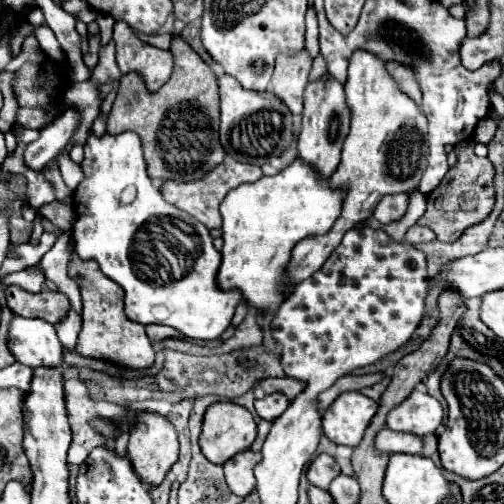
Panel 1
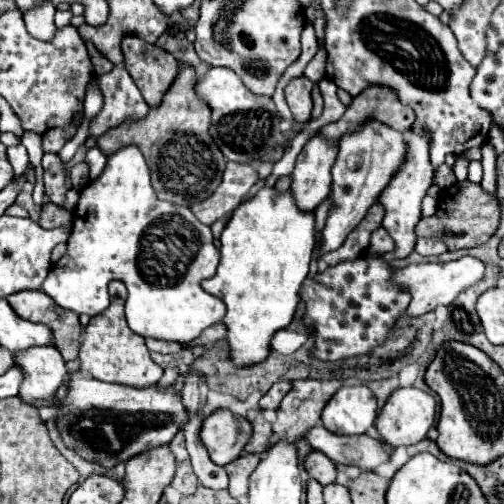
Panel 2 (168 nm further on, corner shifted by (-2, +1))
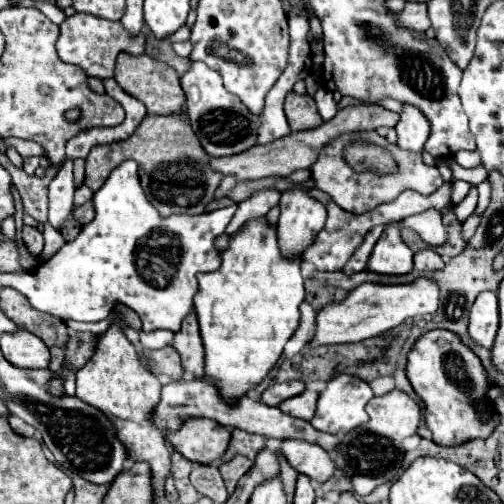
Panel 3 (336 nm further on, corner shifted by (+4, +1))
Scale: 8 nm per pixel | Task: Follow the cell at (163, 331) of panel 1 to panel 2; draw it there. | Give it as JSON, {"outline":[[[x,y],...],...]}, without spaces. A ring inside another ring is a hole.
{"outline":[[[148,337],[148,339],[146,339],[146,345],[148,345],[148,349],[150,349],[150,351],[158,351],[158,353],[178,353],[178,351],[188,349],[186,345],[180,345],[180,343],[174,343],[174,341],[152,339],[152,337]]]}

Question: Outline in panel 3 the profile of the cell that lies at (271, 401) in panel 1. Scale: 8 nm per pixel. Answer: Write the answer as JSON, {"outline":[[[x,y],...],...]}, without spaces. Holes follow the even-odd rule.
{"outline":[[[288,381],[288,383],[274,383],[270,385],[264,393],[262,393],[262,401],[266,405],[280,405],[282,401],[296,397],[304,391],[304,383],[302,381]]]}

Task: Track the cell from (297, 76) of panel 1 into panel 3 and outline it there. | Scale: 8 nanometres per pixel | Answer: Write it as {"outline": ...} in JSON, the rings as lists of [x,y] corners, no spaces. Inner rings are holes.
{"outline":[[[288,93],[286,103],[284,103],[286,119],[292,127],[292,131],[306,131],[306,129],[316,129],[324,121],[316,109],[316,103],[310,95],[298,95],[298,93]]]}

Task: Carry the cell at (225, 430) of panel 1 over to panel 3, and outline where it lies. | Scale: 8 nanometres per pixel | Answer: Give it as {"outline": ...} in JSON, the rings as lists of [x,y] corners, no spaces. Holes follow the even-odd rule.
{"outline":[[[188,417],[178,431],[170,431],[166,441],[188,461],[210,465],[228,447],[230,431],[212,419]]]}

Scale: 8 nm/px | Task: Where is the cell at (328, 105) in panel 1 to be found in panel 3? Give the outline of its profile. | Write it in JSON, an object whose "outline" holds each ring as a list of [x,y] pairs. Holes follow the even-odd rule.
{"outline":[[[302,185],[282,193],[276,237],[284,257],[302,259],[302,253],[324,229],[324,223],[326,207],[320,201],[308,197],[308,191]]]}

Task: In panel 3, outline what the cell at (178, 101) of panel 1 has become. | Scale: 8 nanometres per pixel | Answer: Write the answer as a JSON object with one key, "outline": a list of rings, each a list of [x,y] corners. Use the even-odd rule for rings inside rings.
{"outline":[[[146,115],[138,125],[136,133],[128,137],[128,141],[114,145],[98,145],[86,157],[86,179],[84,185],[94,193],[104,185],[112,169],[116,169],[122,161],[134,159],[138,163],[138,175],[142,189],[148,201],[162,215],[200,215],[206,205],[214,199],[214,191],[218,189],[222,177],[220,173],[212,173],[208,169],[208,153],[204,153],[198,137],[192,133],[190,125],[184,123],[184,117],[164,117],[164,115]]]}

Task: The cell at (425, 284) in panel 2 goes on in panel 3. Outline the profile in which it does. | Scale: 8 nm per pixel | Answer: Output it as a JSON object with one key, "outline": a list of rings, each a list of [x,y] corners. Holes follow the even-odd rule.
{"outline":[[[416,279],[410,285],[378,285],[378,283],[364,283],[348,293],[338,303],[328,303],[322,307],[322,311],[316,315],[316,333],[310,339],[310,345],[338,345],[338,343],[356,343],[370,337],[376,337],[380,333],[386,333],[388,329],[398,327],[400,323],[412,319],[414,315],[422,313],[436,313],[438,309],[438,295],[440,289],[430,279]]]}

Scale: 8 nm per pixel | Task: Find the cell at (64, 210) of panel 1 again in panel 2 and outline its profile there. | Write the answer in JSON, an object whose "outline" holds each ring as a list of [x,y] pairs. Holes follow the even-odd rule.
{"outline":[[[44,203],[42,205],[42,217],[40,217],[40,225],[44,229],[54,229],[54,227],[64,227],[72,221],[72,213],[66,211],[64,207],[58,207],[54,203]]]}

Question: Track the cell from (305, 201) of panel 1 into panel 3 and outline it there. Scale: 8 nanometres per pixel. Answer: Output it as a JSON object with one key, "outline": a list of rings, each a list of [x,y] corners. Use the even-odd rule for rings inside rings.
{"outline":[[[254,219],[240,227],[230,239],[230,247],[222,251],[222,265],[212,273],[198,277],[200,287],[194,295],[194,307],[200,323],[200,335],[204,343],[204,377],[212,379],[218,395],[224,403],[234,405],[250,389],[258,387],[270,369],[278,363],[286,341],[300,325],[298,305],[304,301],[304,279],[300,275],[300,261],[284,259],[276,241],[276,227],[270,227],[266,219]]]}

